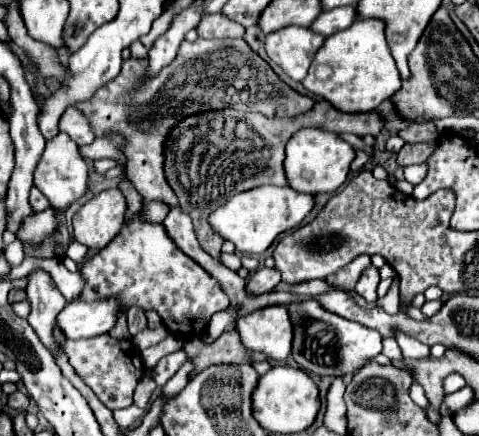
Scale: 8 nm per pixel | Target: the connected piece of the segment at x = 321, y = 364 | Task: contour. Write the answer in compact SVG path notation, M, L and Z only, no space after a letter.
M318 302L292 304L288 306L288 310L294 324L292 358L306 372L330 378L354 374L382 352L382 336L376 330L368 330L366 326L360 326L356 322L338 318L336 314L324 310Z

